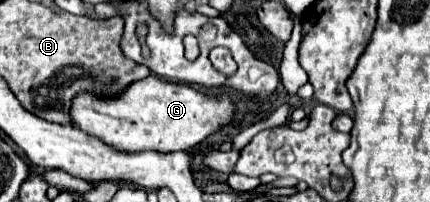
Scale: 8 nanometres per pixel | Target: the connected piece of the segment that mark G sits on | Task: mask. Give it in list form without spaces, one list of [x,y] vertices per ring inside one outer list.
[[[149,76],[143,82],[129,86],[117,98],[101,100],[91,94],[79,94],[71,106],[71,118],[77,128],[101,138],[103,142],[109,142],[119,150],[177,152],[189,150],[211,134],[229,126],[235,110],[235,104],[225,92],[219,96],[209,96],[187,84],[173,84],[157,76]]]

